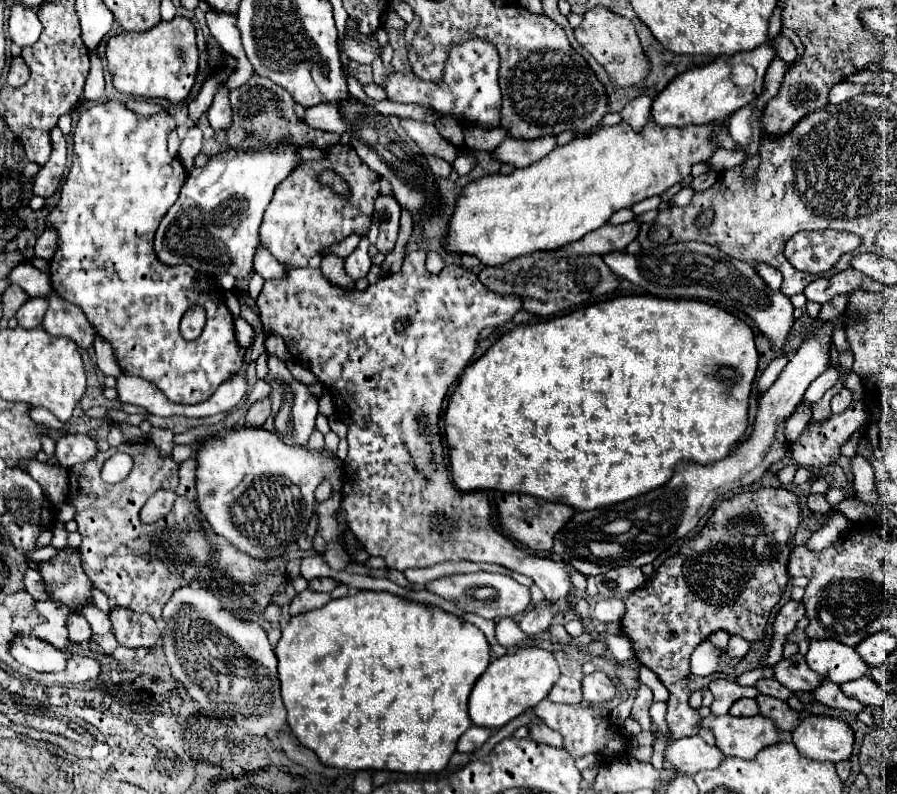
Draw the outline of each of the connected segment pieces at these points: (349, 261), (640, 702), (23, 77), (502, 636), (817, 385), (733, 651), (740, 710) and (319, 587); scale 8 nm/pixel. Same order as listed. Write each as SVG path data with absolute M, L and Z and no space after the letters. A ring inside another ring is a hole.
M364 237L364 239L360 241L360 245L354 249L354 253L352 253L350 257L346 257L346 271L348 271L348 275L350 275L354 281L366 277L368 269L372 267L372 259L370 259L368 247L370 247L370 243L368 243L368 239Z
M644 685L638 687L636 699L634 699L634 705L632 705L632 719L636 719L640 723L642 731L650 731L650 725L652 725L652 719L648 715L650 703L652 703L652 691Z
M12 57L10 73L8 73L8 79L6 79L8 85L20 87L20 85L24 85L28 81L28 75L30 75L30 71L28 71L28 65L24 63L24 59L22 57Z
M502 617L498 621L498 625L496 625L496 639L506 649L518 649L518 647L524 647L530 641L534 641L534 637L528 637L526 633L520 631L520 627L516 625L516 621L512 617Z
M828 367L822 375L818 375L812 383L810 383L810 387L806 389L806 403L816 403L818 399L822 399L822 395L834 385L838 381L838 371L834 369L834 367Z
M734 635L734 637L730 637L730 643L728 643L728 649L726 649L726 655L736 657L736 659L742 659L742 657L746 657L748 649L750 649L750 643L748 643L746 639L740 639L740 637Z
M738 699L732 707L730 707L730 715L756 715L758 705L754 699Z
M320 577L320 579L312 579L308 583L308 587L312 591L324 591L324 593L330 593L334 587L336 587L336 581L330 579L330 577Z

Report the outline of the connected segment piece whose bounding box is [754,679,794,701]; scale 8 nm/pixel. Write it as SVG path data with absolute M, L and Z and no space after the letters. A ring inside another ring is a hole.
M760 679L760 681L754 683L754 687L758 689L758 693L770 695L770 697L776 697L776 699L782 699L782 701L786 701L788 697L794 695L784 685L780 685L776 679Z

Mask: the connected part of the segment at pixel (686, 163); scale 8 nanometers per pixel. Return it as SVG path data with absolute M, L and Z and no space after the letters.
M650 119L644 129L636 133L628 123L618 123L590 135L580 135L562 147L554 147L538 163L514 169L510 175L482 177L470 183L456 203L448 225L446 251L458 255L474 255L484 265L502 265L520 255L556 251L566 243L574 243L586 233L608 223L612 213L632 207L646 197L662 195L672 185L684 181L690 175L692 165L708 161L718 149L718 145L712 143L718 125L724 123L718 121L706 125L660 127Z

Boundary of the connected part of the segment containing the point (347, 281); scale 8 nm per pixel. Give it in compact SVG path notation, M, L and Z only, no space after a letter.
M336 255L324 257L320 269L322 269L324 277L326 277L330 283L334 283L334 285L338 285L338 287L342 287L342 289L354 289L354 281L352 281L352 279L346 275L346 271L344 271L344 259L342 259L342 257L336 257Z

